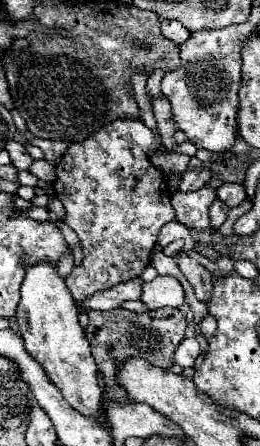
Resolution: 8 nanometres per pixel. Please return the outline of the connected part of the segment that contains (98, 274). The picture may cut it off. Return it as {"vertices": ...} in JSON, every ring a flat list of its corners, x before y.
{"vertices":[[120,118,82,144,72,144,56,164,54,192,66,208,64,220,78,234,84,254,82,262,66,278,66,286,76,302,138,278,150,262,160,228,176,218,170,192,164,188,168,186,166,178,148,158,150,152,160,148,158,136,142,120]]}

